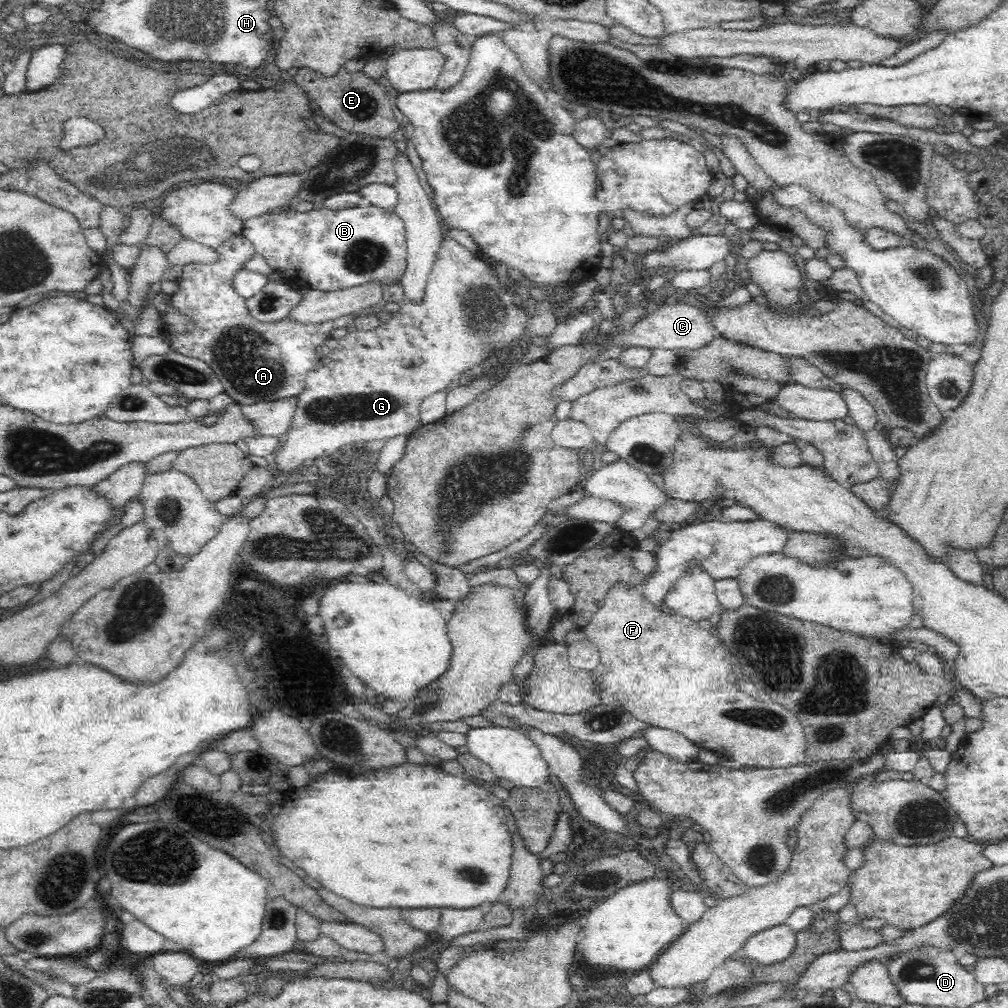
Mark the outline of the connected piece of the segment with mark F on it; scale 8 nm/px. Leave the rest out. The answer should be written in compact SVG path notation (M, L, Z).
M640 586L636 587L614 587L608 592L607 597L600 604L598 612L591 618L591 621L582 629L582 633L586 635L586 639L596 645L599 654L599 666L592 672L599 680L607 692L619 702L619 707L624 711L631 712L638 720L647 722L652 727L665 728L681 732L688 740L692 740L701 749L707 748L718 754L722 754L725 758L736 760L740 765L746 765L748 768L786 768L790 765L799 765L805 762L807 751L807 740L803 726L798 717L790 712L785 706L778 705L772 700L762 702L754 697L746 696L736 685L737 667L726 651L726 647L720 638L715 638L709 631L700 627L699 623L694 622L686 617L674 614L666 614L658 609L654 609L648 601L642 599Z

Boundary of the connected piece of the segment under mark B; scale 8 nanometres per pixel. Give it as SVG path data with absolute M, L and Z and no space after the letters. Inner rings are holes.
M363 203L354 208L330 210L326 207L299 212L291 207L282 213L266 213L245 220L244 235L254 246L255 252L266 259L273 270L295 281L301 287L330 292L378 283L382 288L400 284L407 267L407 242L403 220L391 210Z

